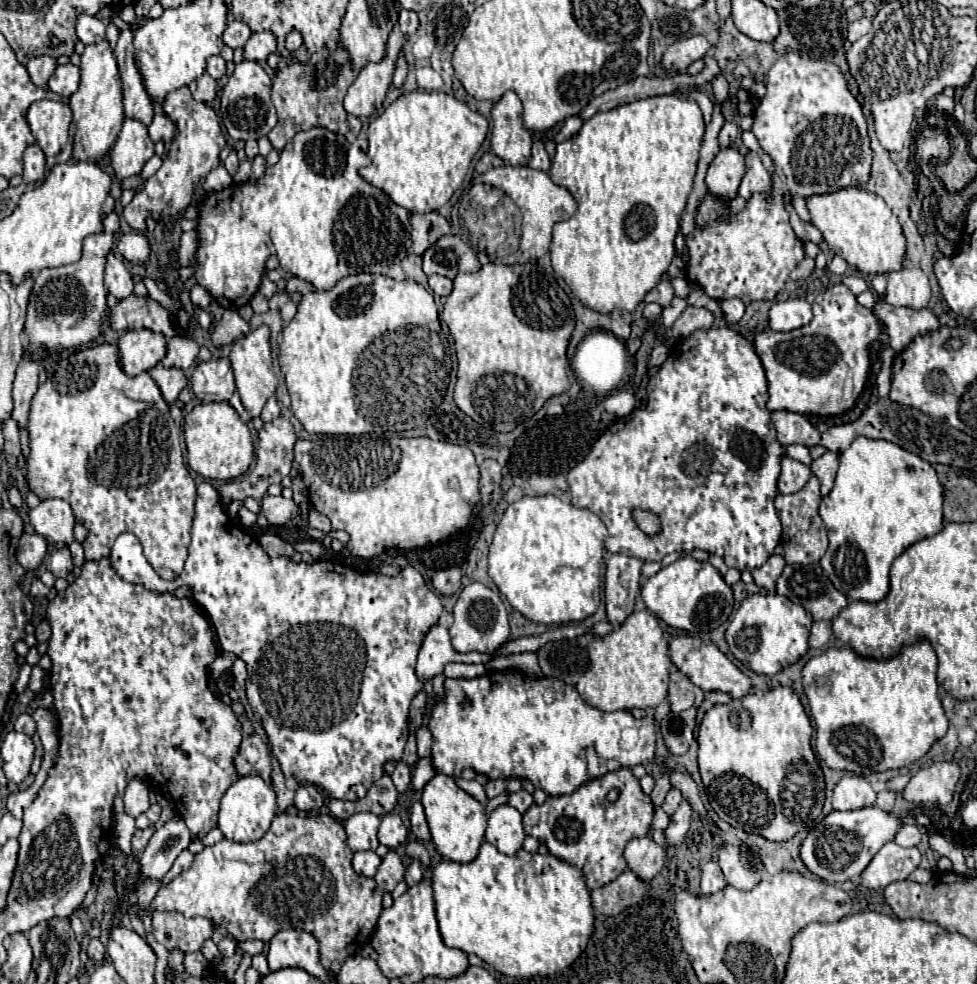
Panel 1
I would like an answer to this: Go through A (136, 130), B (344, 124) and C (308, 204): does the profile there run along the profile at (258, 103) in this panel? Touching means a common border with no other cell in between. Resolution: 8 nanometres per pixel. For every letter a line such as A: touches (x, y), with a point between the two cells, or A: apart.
A: apart
B: touches (274, 107)
C: apart

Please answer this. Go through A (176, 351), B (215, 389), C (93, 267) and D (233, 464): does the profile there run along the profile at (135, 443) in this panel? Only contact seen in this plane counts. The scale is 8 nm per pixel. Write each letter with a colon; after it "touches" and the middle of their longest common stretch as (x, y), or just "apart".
A: apart
B: apart
C: touches (77, 348)
D: touches (187, 465)

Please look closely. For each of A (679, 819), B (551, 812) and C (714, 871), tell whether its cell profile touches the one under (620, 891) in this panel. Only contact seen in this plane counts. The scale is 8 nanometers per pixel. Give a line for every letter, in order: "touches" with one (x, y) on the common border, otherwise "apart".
A: apart
B: touches (611, 881)
C: apart

